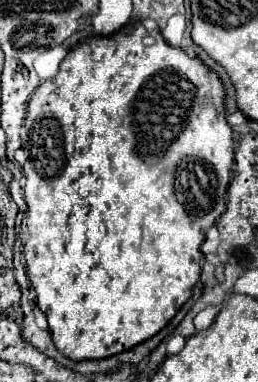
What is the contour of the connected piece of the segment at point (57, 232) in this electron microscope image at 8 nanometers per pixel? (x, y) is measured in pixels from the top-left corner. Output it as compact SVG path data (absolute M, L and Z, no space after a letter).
M129 22L117 34L111 36L91 36L83 44L75 46L63 58L59 72L53 80L45 80L29 102L27 110L27 140L23 140L23 150L27 162L23 166L25 176L25 200L27 218L25 226L29 238L23 246L27 258L27 276L37 294L37 306L47 316L53 342L61 354L79 362L93 358L109 358L121 354L149 338L153 338L167 322L179 312L179 308L191 298L193 286L201 274L201 244L207 230L225 212L225 192L229 184L229 170L233 164L235 138L233 130L225 120L223 108L225 90L219 76L207 68L199 58L189 58L181 48L171 48L163 38L153 40L153 32L147 32L141 22Z

